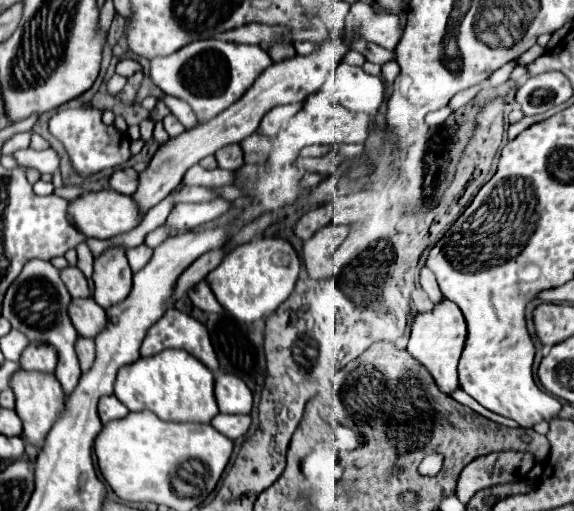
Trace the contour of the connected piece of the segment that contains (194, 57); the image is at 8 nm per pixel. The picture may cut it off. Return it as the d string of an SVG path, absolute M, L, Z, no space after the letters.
M196 40L178 52L150 60L150 78L164 94L176 96L192 106L200 124L234 104L254 80L272 64L266 50L252 44L234 44L220 40Z

